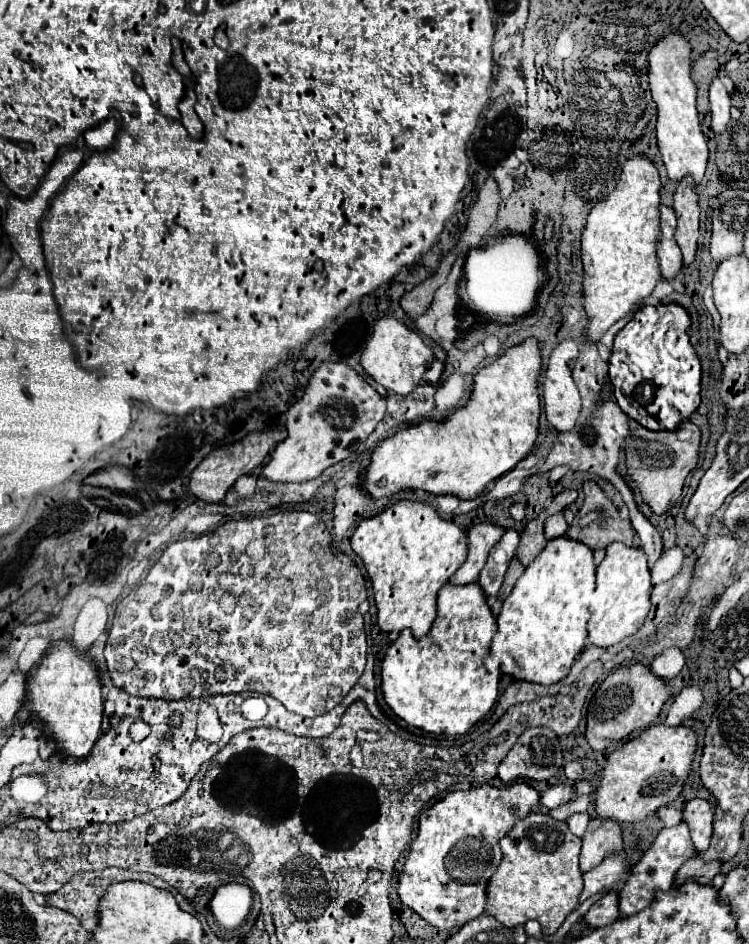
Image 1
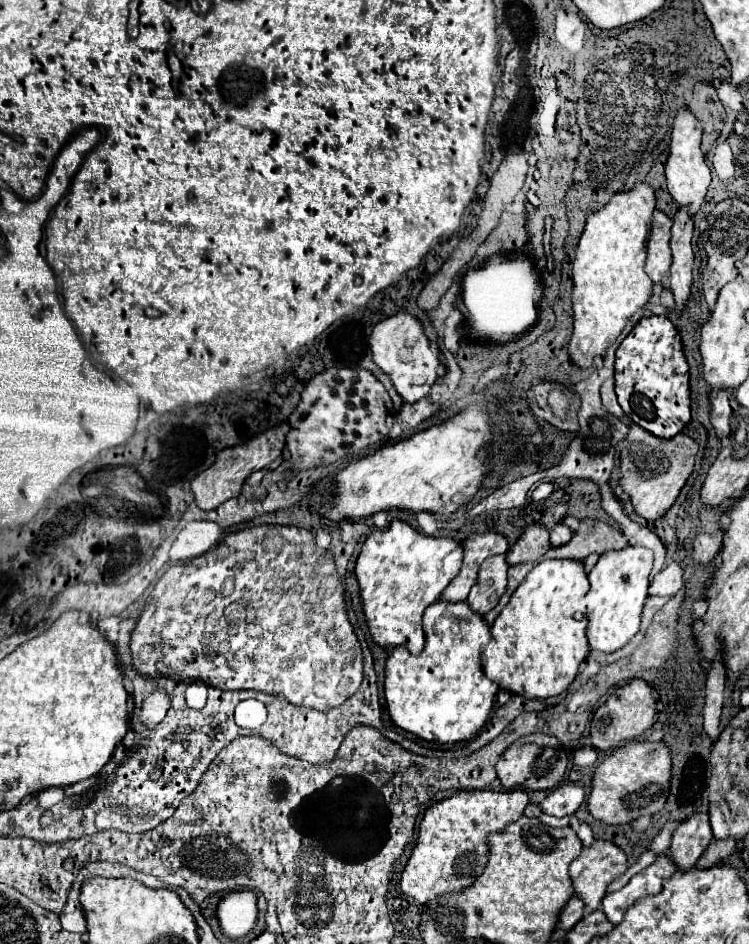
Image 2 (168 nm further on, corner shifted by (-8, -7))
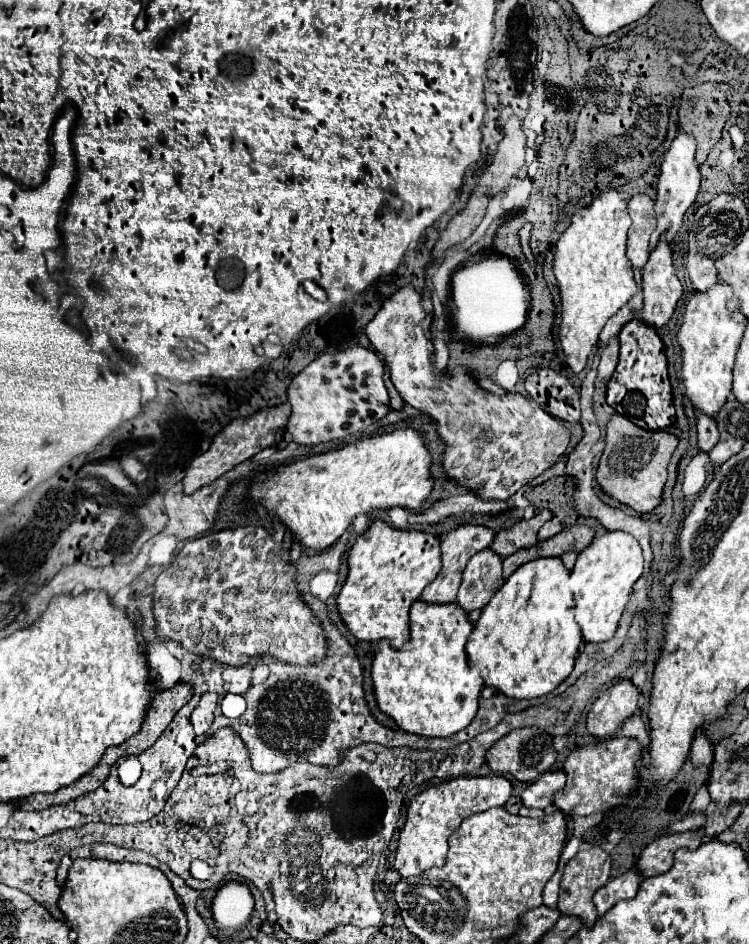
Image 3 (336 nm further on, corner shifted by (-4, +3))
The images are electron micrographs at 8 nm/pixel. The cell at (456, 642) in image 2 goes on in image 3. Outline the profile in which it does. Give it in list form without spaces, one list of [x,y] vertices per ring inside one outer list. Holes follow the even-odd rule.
[[[415,600],[411,604],[411,640],[401,648],[395,650],[389,641],[381,640],[381,650],[375,654],[371,676],[375,698],[379,710],[389,714],[405,732],[419,734],[419,736],[439,736],[447,738],[471,724],[479,708],[479,694],[483,688],[483,678],[479,672],[471,672],[467,664],[465,644],[473,632],[473,624],[467,618],[467,612],[459,608],[459,604],[431,604],[425,600]]]

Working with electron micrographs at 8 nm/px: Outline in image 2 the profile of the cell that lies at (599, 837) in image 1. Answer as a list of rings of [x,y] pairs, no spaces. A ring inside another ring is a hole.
[[[595,840],[589,848],[583,848],[583,852],[579,854],[579,858],[575,858],[575,862],[571,862],[571,866],[569,866],[571,882],[575,886],[575,896],[583,898],[583,904],[589,910],[599,910],[607,886],[615,878],[619,878],[625,870],[627,870],[627,858],[625,858],[623,850],[617,848],[613,842]]]

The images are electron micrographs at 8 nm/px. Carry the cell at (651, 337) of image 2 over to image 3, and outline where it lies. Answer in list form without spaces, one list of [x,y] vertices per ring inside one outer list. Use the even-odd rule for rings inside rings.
[[[631,320],[621,328],[619,344],[619,364],[607,384],[607,404],[645,430],[671,426],[675,422],[675,406],[669,382],[669,364],[665,344],[661,342],[657,330],[643,320]]]

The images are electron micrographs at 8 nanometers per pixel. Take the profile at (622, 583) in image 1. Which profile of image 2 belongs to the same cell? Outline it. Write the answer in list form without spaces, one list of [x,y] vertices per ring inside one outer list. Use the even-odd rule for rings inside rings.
[[[627,546],[623,550],[601,554],[595,568],[589,572],[589,592],[581,598],[581,612],[587,622],[587,640],[591,650],[615,652],[627,644],[639,630],[641,610],[647,600],[649,572],[653,566],[653,552],[641,546]]]

